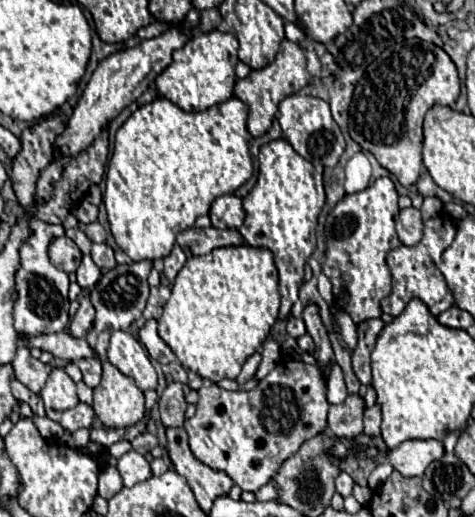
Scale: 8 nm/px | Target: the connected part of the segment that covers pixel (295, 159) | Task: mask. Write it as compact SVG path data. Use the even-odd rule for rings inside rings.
M272 140L260 148L258 182L244 198L246 218L240 232L250 246L268 248L274 254L280 274L280 318L286 318L292 304L298 300L298 290L304 282L304 264L316 250L318 212L325 199L322 176L308 160L300 158L286 140Z

